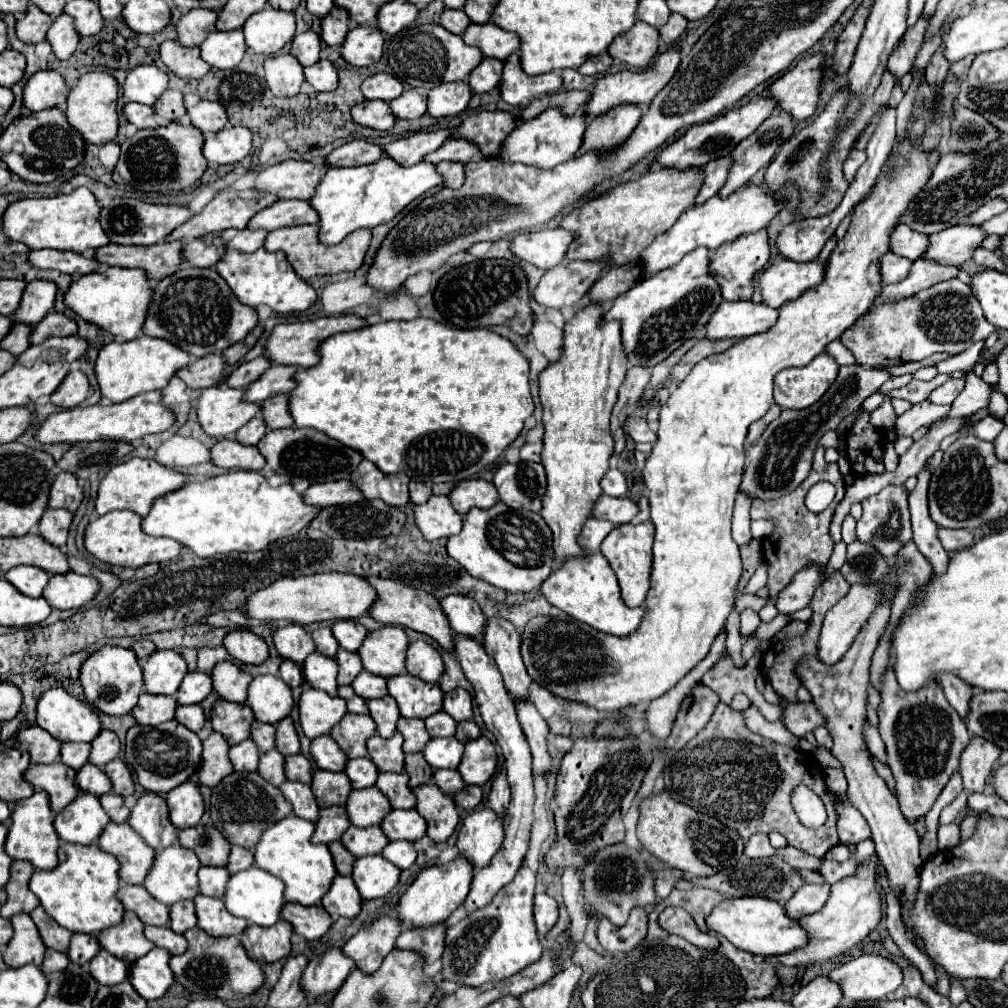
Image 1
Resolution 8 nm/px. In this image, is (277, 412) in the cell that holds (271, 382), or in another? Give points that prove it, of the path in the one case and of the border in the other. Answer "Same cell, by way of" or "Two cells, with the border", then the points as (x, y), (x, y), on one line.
Two cells, with the border (260, 403), (264, 402), (264, 400), (267, 400), (268, 398), (272, 398), (272, 396), (289, 393)

